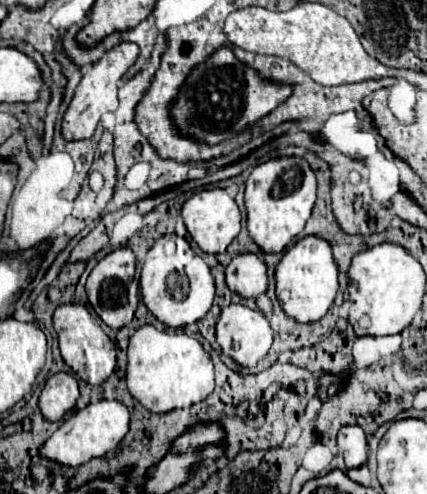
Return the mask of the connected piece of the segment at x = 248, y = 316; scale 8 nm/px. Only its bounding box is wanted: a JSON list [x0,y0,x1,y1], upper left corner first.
[217,304,273,368]

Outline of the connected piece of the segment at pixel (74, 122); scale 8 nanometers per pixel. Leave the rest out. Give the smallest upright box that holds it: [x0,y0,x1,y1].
[61,42,139,142]

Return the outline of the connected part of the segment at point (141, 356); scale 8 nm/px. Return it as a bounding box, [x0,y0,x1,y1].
[127,326,213,412]

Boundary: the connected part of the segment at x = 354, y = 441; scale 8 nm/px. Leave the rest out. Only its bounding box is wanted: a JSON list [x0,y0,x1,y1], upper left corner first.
[337,426,367,468]

